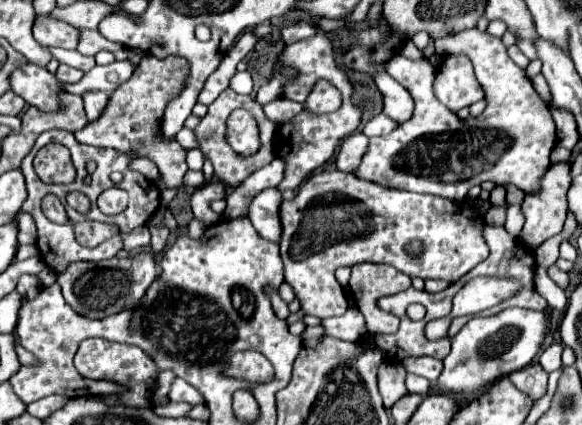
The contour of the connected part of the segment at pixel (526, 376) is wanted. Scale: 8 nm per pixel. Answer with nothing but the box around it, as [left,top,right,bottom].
[509,363,547,401]

